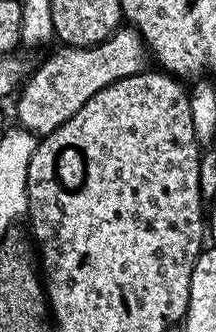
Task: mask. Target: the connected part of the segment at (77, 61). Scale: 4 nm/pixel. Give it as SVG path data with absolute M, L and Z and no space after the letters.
M119 29L109 35L100 45L91 47L67 47L65 45L51 50L42 64L33 68L32 74L22 84L17 92L18 119L17 122L35 136L50 135L64 125L82 108L100 89L120 81L124 77L132 77L143 70L145 59L148 59L146 44L143 43L137 31Z

